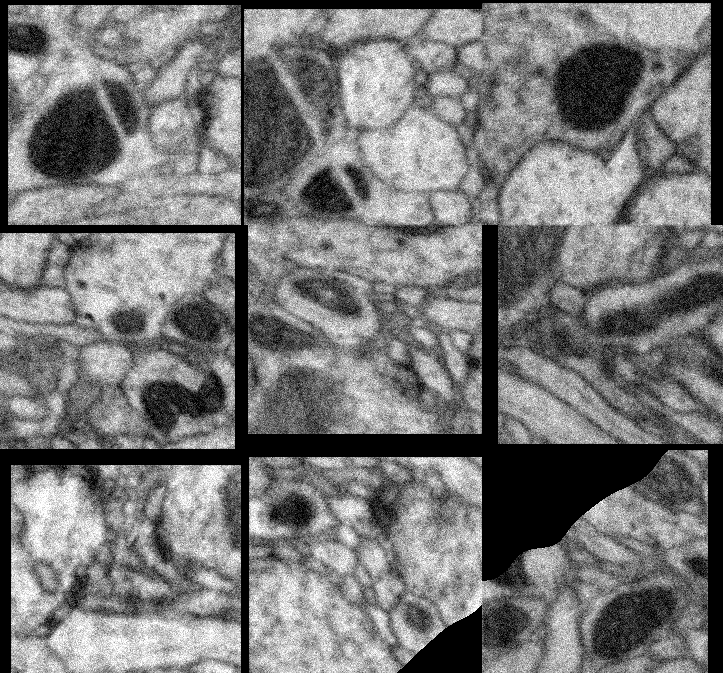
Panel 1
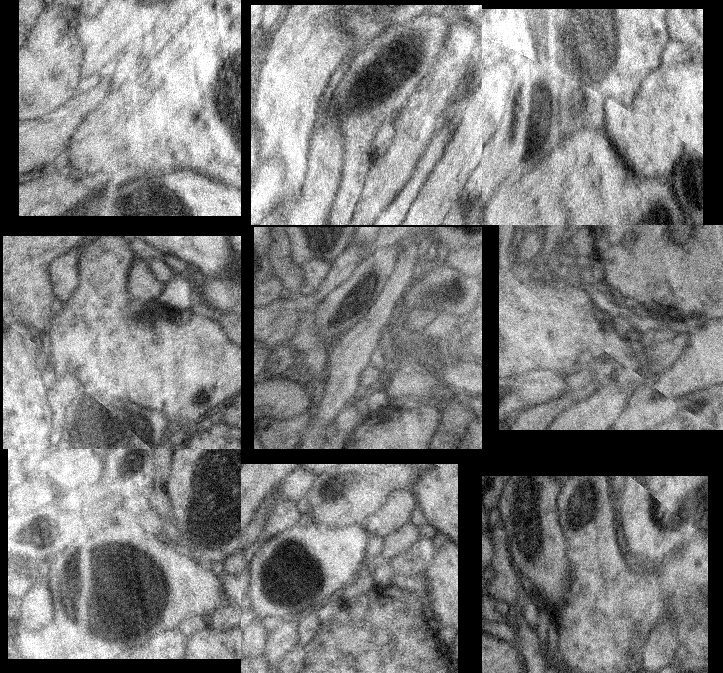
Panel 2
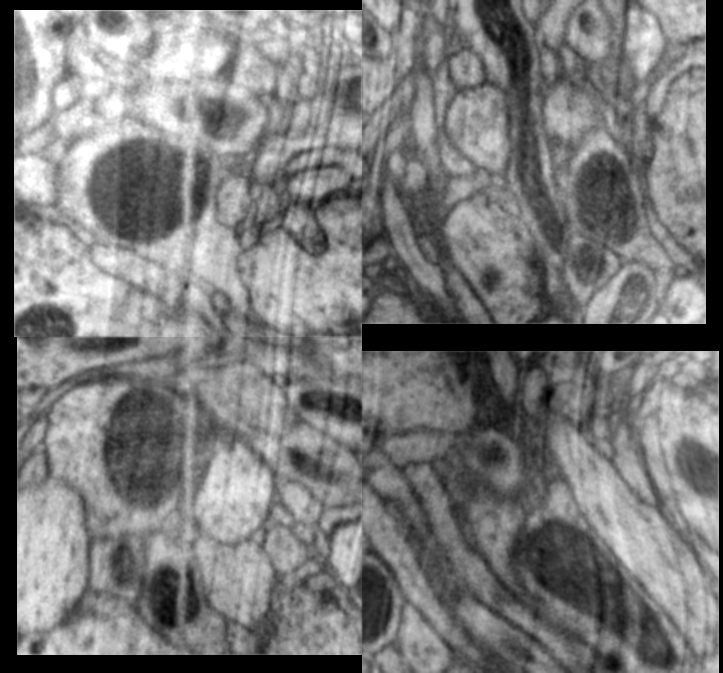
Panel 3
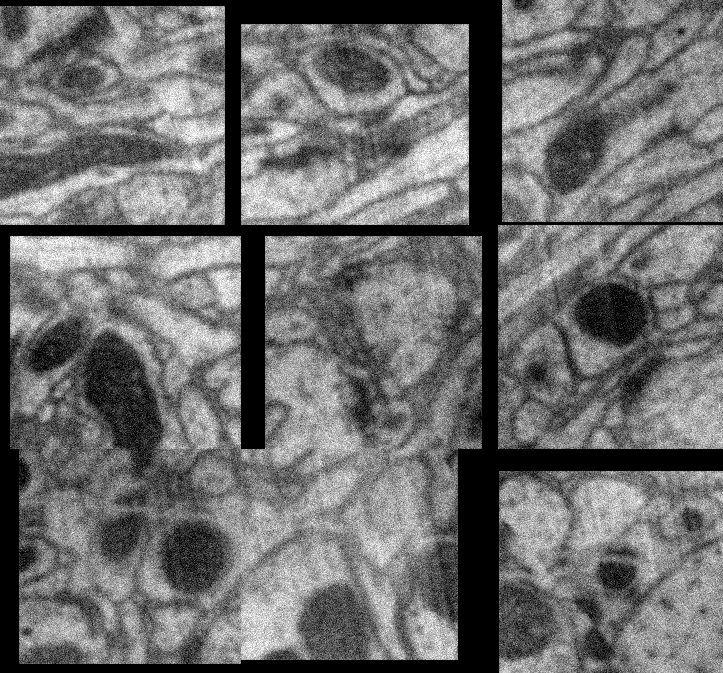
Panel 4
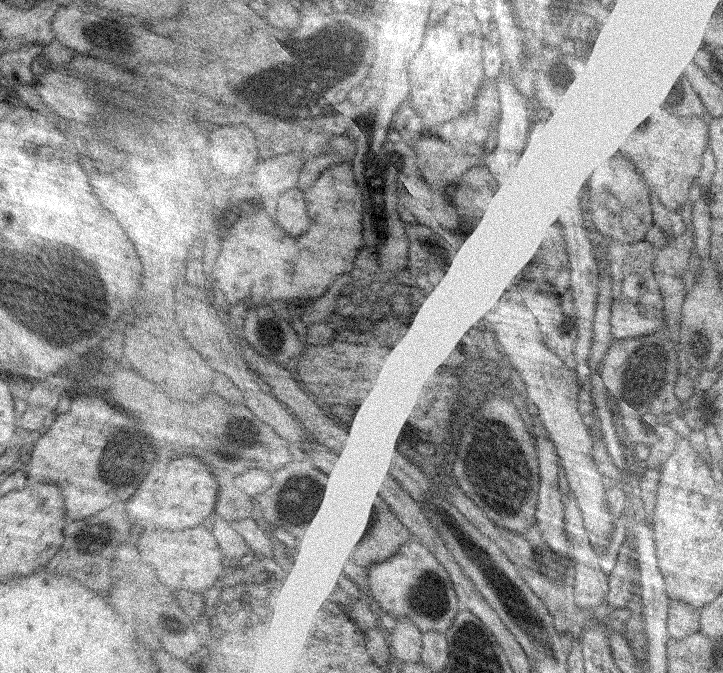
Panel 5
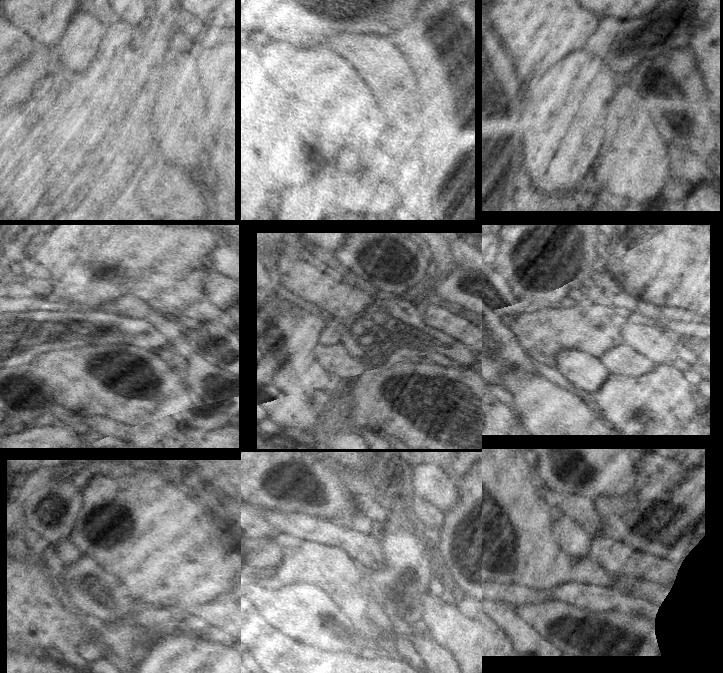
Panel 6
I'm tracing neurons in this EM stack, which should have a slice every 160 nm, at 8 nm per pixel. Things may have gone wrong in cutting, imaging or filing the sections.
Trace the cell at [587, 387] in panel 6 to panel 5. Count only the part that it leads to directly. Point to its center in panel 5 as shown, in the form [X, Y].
[420, 589]

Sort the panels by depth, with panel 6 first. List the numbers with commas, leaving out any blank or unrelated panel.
6, 5, 4, 3, 2, 1

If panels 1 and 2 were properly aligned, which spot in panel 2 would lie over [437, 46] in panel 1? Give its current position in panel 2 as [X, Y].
[380, 507]

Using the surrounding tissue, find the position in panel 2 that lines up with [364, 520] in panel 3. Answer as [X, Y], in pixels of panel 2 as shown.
[294, 494]

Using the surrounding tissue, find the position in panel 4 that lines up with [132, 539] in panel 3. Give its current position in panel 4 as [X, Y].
[580, 632]

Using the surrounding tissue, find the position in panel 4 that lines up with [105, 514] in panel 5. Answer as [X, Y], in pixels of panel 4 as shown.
[579, 633]

